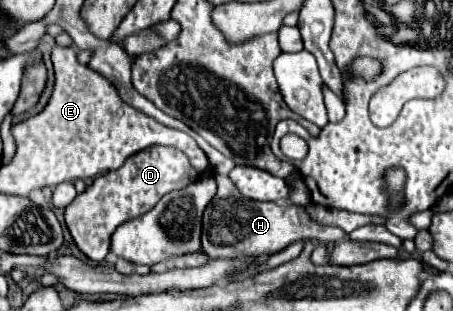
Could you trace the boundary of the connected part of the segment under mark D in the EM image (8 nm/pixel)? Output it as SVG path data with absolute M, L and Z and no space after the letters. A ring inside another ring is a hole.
M151 146L127 158L119 170L97 176L83 194L77 194L77 198L65 208L65 224L79 250L93 262L103 262L109 252L111 234L119 224L149 212L165 194L189 186L191 180L197 180L197 172L181 150Z

